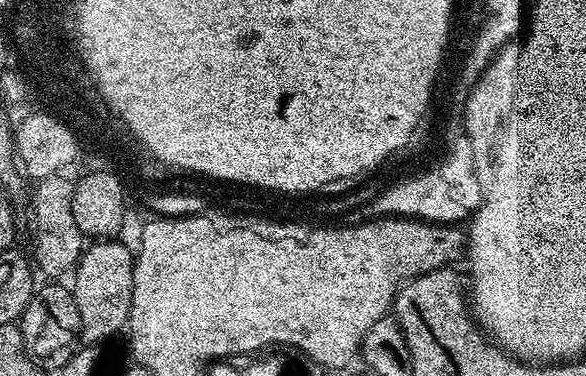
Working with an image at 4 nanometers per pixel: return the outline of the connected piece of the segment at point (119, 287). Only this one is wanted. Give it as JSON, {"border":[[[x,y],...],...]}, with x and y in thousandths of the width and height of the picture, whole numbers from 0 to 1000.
{"border":[[[171,633],[152,646],[137,678],[126,731],[121,737],[119,774],[133,814],[137,899],[145,918],[169,918],[171,904],[184,904],[198,880],[213,870],[229,761],[229,670],[222,657],[203,649],[198,633]]]}

